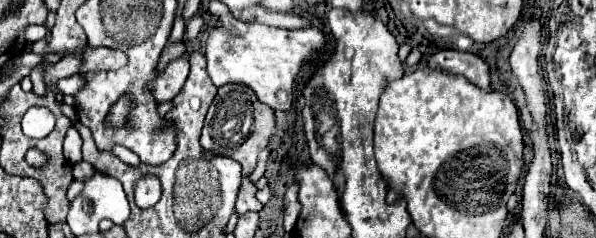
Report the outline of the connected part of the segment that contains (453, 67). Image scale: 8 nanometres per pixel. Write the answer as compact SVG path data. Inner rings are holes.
M440 50L436 52L428 66L432 68L442 68L446 72L452 74L462 74L466 76L472 84L484 88L484 90L492 90L490 88L490 66L476 54L472 52L458 52L458 50Z

